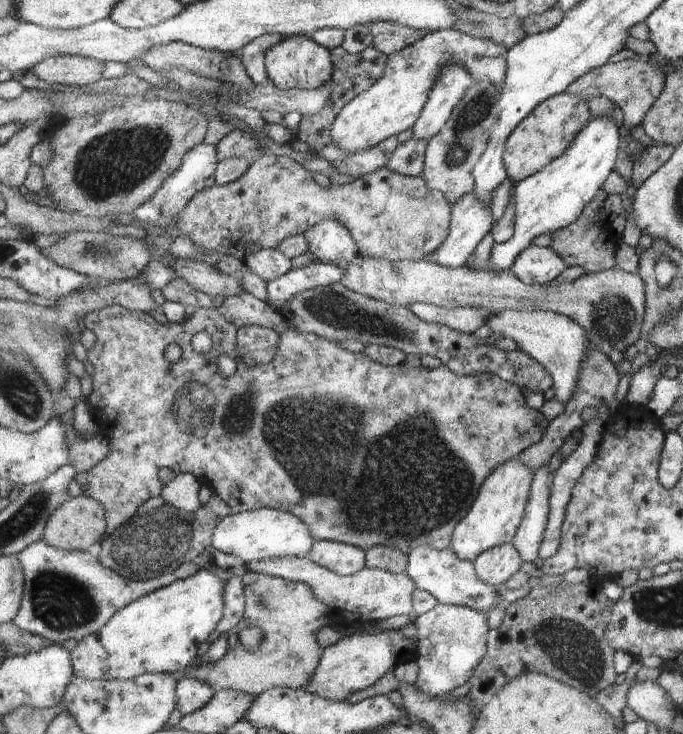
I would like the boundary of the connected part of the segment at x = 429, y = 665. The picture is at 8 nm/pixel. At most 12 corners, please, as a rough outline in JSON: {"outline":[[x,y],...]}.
{"outline":[[440,603],[416,621],[419,691],[450,695],[487,658],[488,613]]}

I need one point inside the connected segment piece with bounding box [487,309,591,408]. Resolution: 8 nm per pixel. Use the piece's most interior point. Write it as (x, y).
(561, 346)

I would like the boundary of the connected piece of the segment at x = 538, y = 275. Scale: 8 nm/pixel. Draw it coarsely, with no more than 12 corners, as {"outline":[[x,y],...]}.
{"outline":[[532,244],[509,270],[524,284],[548,285],[566,267],[555,249]]}

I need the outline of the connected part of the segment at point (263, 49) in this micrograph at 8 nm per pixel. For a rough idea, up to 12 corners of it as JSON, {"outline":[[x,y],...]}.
{"outline":[[266,35],[240,52],[256,85],[270,78],[267,52],[285,39]]}

